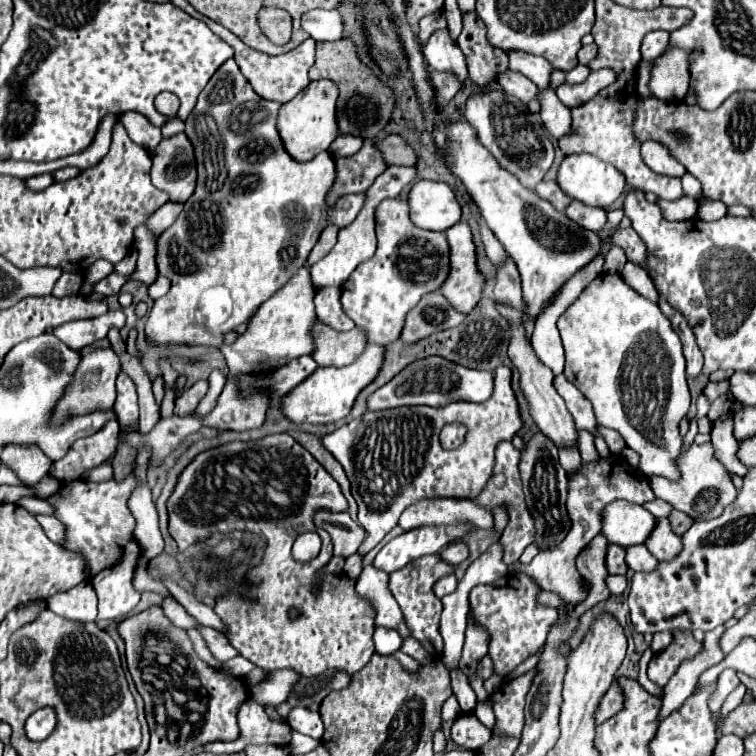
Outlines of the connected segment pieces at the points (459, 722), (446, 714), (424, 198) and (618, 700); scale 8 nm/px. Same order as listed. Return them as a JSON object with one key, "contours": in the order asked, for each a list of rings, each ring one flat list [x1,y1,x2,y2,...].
{"contours":[[[474,713,458,717,450,729,450,741,454,741,458,747,472,751,480,749,490,737,492,731,486,725,482,725]],[[452,694,443,704,441,719,445,723,449,720,455,720,461,714,461,709,454,694]],[[416,181,408,193,410,219,420,229,446,231,460,221,460,203,450,185,442,181]],[[612,685,604,693,604,699,600,699,600,707,596,709,596,723,600,725,608,717,616,715,620,709,622,709,622,693,620,693,620,689,616,685]]]}

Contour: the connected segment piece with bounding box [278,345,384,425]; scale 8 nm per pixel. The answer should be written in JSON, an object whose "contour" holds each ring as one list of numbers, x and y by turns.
{"contour":[[368,345,356,363,348,367,318,367,308,379,304,379,296,389,280,397,278,409,292,423,336,423,348,415,356,395,376,377,384,359,384,347]]}

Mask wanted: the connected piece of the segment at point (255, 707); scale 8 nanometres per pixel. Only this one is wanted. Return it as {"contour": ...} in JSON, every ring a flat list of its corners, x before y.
{"contour":[[248,699,238,711,240,735,234,741,218,741,204,745,204,751,214,754,233,754,244,751,248,745,262,745,264,741,290,741,288,723,272,721,264,707]]}

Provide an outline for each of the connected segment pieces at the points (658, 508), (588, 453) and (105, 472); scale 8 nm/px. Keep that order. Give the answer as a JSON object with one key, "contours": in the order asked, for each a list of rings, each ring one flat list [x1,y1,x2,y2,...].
{"contours":[[[654,499,652,503,644,503,644,509,650,511,652,515,656,515,656,517,668,517,668,513,672,511,672,505,668,507,666,501,662,501,662,499]],[[586,430,578,431,578,449,582,461,585,463,588,463,598,457,598,452,594,444,594,437]],[[110,467,108,469,90,469,82,477,88,479,88,481,106,481,106,479,112,477,112,469]]]}

